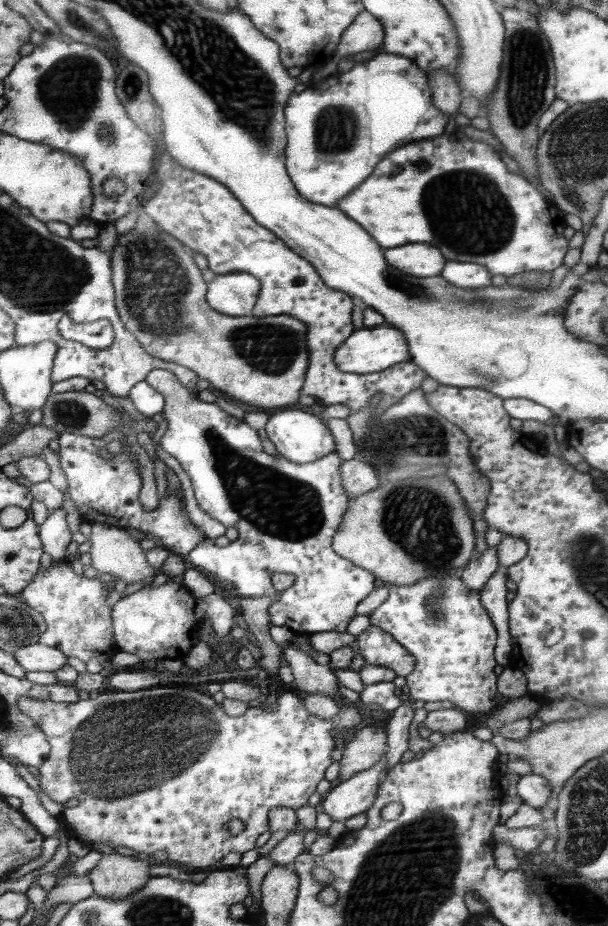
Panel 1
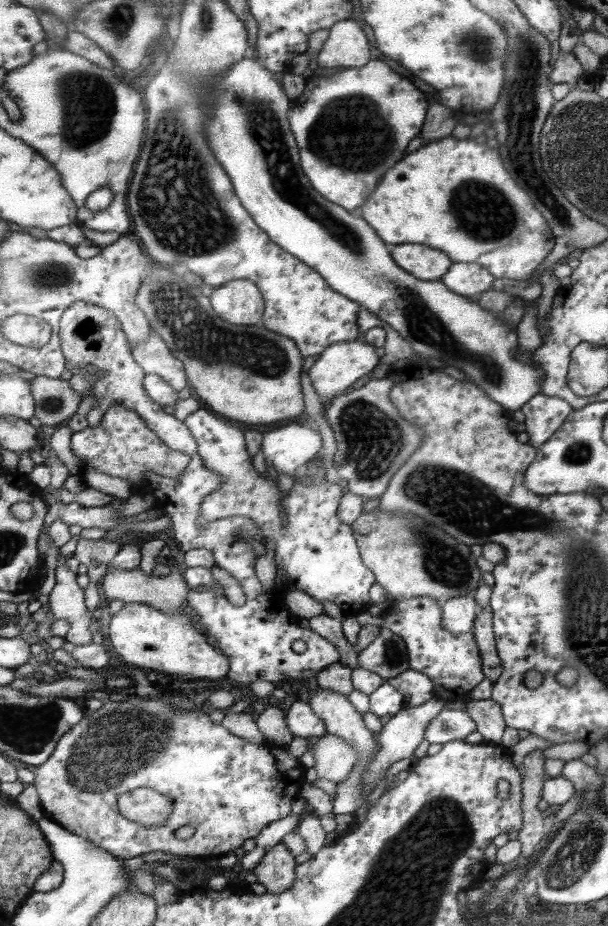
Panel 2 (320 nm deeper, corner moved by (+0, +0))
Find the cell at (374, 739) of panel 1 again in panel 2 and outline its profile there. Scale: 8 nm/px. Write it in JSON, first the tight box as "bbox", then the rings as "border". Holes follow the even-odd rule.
{"bbox":[312,734,356,783],"border":[[[332,734],[319,737],[312,745],[313,770],[318,779],[338,783],[354,765],[356,754],[350,744]]]}

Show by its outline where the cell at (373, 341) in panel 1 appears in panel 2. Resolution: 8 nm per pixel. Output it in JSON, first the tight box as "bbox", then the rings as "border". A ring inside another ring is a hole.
{"bbox":[306,341,379,400],"border":[[[358,341],[340,342],[331,344],[321,354],[314,358],[314,362],[310,364],[306,374],[311,381],[314,392],[320,399],[328,400],[332,396],[339,395],[345,388],[350,388],[351,384],[361,378],[363,374],[373,370],[379,355],[375,353],[375,347],[371,344],[361,343]]]}

